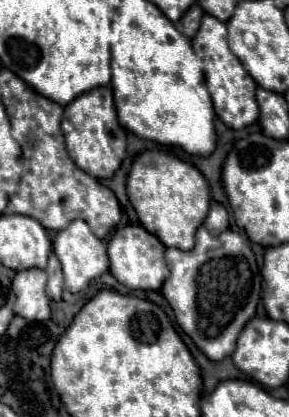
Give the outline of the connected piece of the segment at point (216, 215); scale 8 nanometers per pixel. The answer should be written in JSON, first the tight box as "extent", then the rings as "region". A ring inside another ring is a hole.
{"extent":[203,202,229,234],"region":[[[213,202],[213,204],[211,204],[211,210],[209,210],[209,216],[205,218],[205,224],[203,224],[203,226],[205,226],[209,232],[215,232],[215,234],[225,232],[225,230],[229,228],[229,214],[227,214],[225,206]]]}

